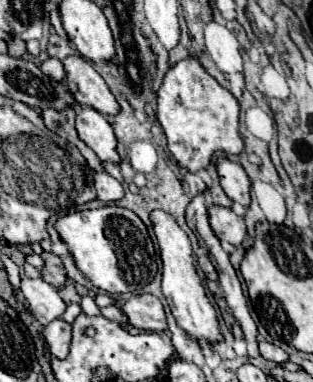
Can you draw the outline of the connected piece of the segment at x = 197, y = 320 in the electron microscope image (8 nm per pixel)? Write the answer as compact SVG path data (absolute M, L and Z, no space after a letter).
M154 209L150 213L150 221L160 245L160 257L162 257L162 293L170 305L170 311L176 319L176 323L194 339L202 337L206 341L218 341L222 339L220 329L218 329L218 319L216 319L216 311L210 303L210 299L206 297L204 285L194 269L194 261L192 261L192 247L190 247L190 239L184 233L184 229L174 221L174 217L170 217L170 213Z

